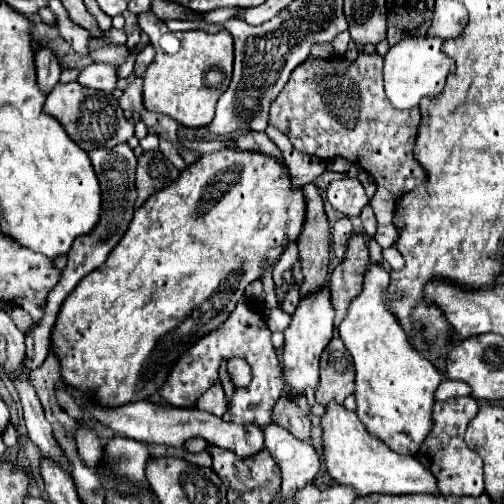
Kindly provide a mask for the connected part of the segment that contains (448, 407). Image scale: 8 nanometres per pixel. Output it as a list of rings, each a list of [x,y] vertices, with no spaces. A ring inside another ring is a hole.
[[[452,397],[446,401],[436,401],[432,409],[432,433],[424,439],[424,445],[420,447],[420,453],[416,457],[422,465],[428,465],[430,473],[438,481],[440,495],[470,495],[478,497],[484,493],[484,479],[482,479],[482,461],[476,451],[472,451],[464,443],[464,431],[466,425],[476,417],[478,413],[478,401],[474,397]]]

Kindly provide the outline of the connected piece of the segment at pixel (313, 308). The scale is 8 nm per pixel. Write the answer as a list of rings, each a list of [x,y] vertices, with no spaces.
[[[328,285],[320,291],[300,297],[300,303],[292,315],[292,323],[284,331],[284,381],[294,393],[304,393],[306,387],[318,385],[318,361],[324,347],[334,335],[334,307],[330,303]]]

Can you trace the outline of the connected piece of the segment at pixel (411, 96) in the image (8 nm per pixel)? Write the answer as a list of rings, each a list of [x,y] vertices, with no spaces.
[[[406,37],[390,47],[384,57],[384,89],[396,109],[412,109],[422,97],[434,97],[444,89],[448,73],[454,63],[442,53],[442,41],[438,37]]]

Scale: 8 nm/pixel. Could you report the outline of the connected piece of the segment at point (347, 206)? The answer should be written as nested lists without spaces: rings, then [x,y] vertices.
[[[348,177],[332,181],[326,197],[334,209],[338,209],[340,213],[344,213],[348,217],[360,215],[362,207],[368,205],[362,183],[358,179],[348,179]]]

